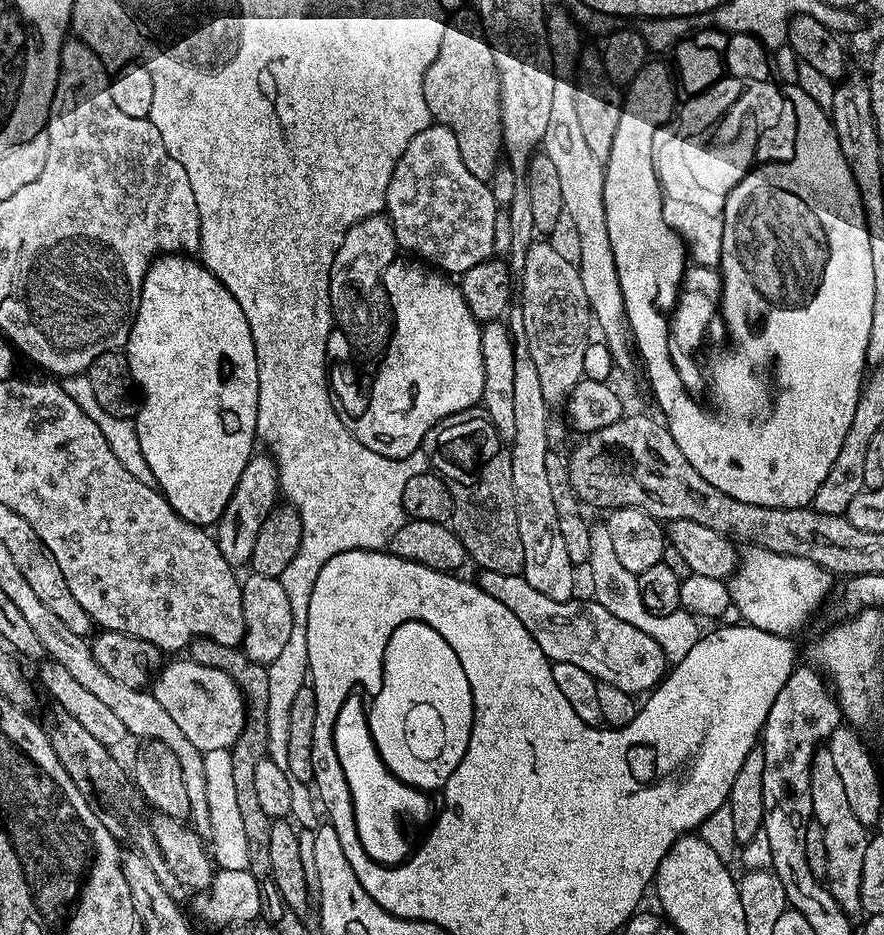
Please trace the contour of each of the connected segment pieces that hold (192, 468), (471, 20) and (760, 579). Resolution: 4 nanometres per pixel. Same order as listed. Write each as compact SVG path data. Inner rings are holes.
M165 254L152 261L146 278L142 282L140 305L128 335L126 355L128 365L132 371L132 379L142 393L134 423L139 446L142 447L143 457L146 458L147 465L150 466L150 474L155 487L164 493L169 506L186 522L201 526L215 525L216 521L220 519L220 515L226 510L226 502L230 502L230 498L234 494L234 486L238 486L238 478L242 478L242 470L246 470L246 462L254 454L254 442L257 443L258 440L256 434L258 358L254 350L254 338L250 334L250 326L246 322L246 314L242 314L242 306L238 306L234 294L230 294L230 290L226 290L226 286L222 286L220 279L211 270L204 267L199 259L193 258L188 254ZM196 312L200 315L200 332L204 336L200 336L195 322L192 321L196 316Z
M469 8L447 17L442 34L442 46L438 46L438 58L430 62L426 78L422 78L422 94L426 94L426 106L433 121L447 126L454 134L454 138L458 138L458 151L462 153L462 163L466 165L466 170L470 170L474 178L487 181L496 172L498 157L504 146L504 135L500 125L500 75L494 62L492 41L486 35L479 15Z
M755 546L749 547L747 551L745 556L743 553L739 557L736 570L730 577L731 603L739 610L745 625L770 631L774 635L791 637L819 610L820 603L827 598L834 581L833 573L806 558L778 554Z

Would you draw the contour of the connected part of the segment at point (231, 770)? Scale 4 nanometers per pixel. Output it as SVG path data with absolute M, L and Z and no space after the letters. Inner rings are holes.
M226 749L210 750L209 752L203 753L202 760L204 760L204 804L208 807L208 836L207 839L210 841L210 855L214 861L217 869L225 868L226 870L249 870L252 860L252 848L248 845L248 824L244 821L244 812L240 809L240 788L236 785L236 764L232 761L233 753Z

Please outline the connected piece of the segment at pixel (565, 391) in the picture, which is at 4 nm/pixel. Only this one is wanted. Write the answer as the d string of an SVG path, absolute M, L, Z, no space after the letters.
M529 248L521 275L518 311L522 314L522 326L526 326L530 358L534 358L538 378L542 378L542 394L549 407L561 407L585 378L582 358L590 342L588 335L594 332L590 302L582 287L579 267L573 261L571 264L556 248Z

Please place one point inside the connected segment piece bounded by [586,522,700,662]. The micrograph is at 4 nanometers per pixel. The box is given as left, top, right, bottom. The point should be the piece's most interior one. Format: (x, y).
(614, 587)

